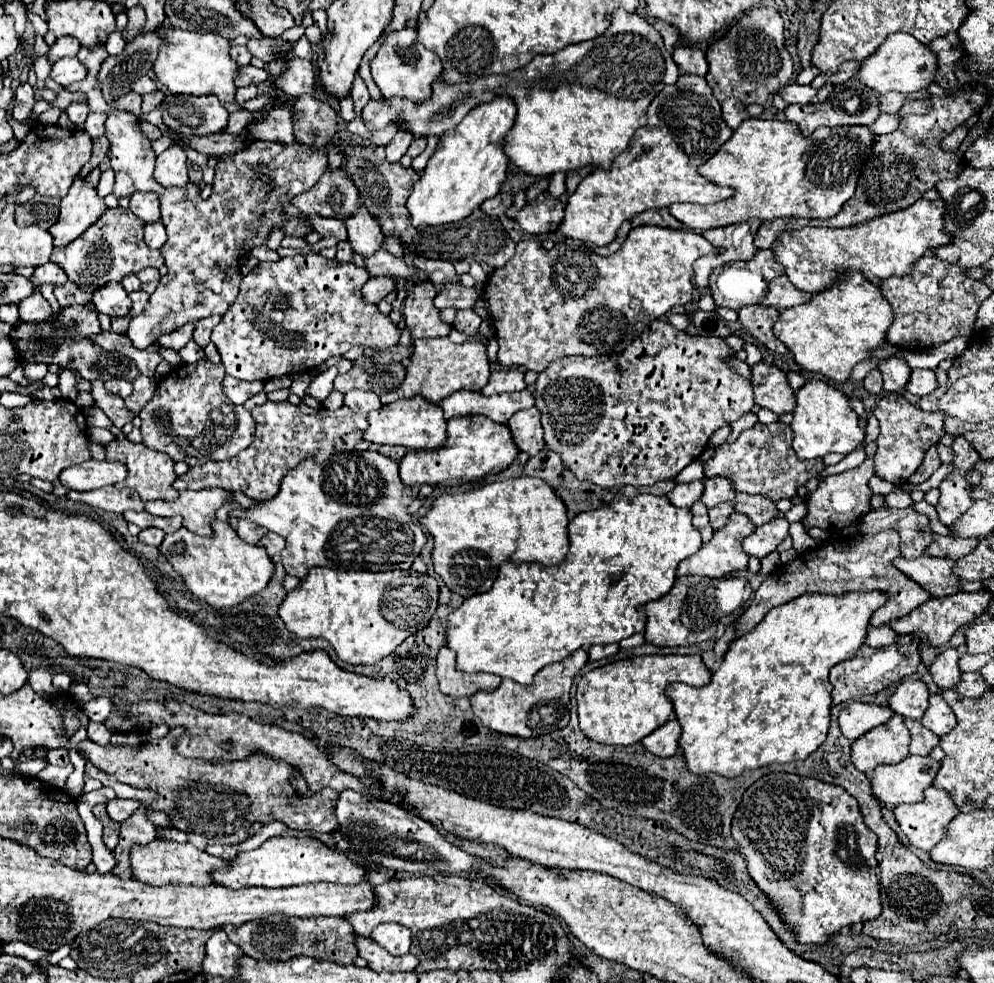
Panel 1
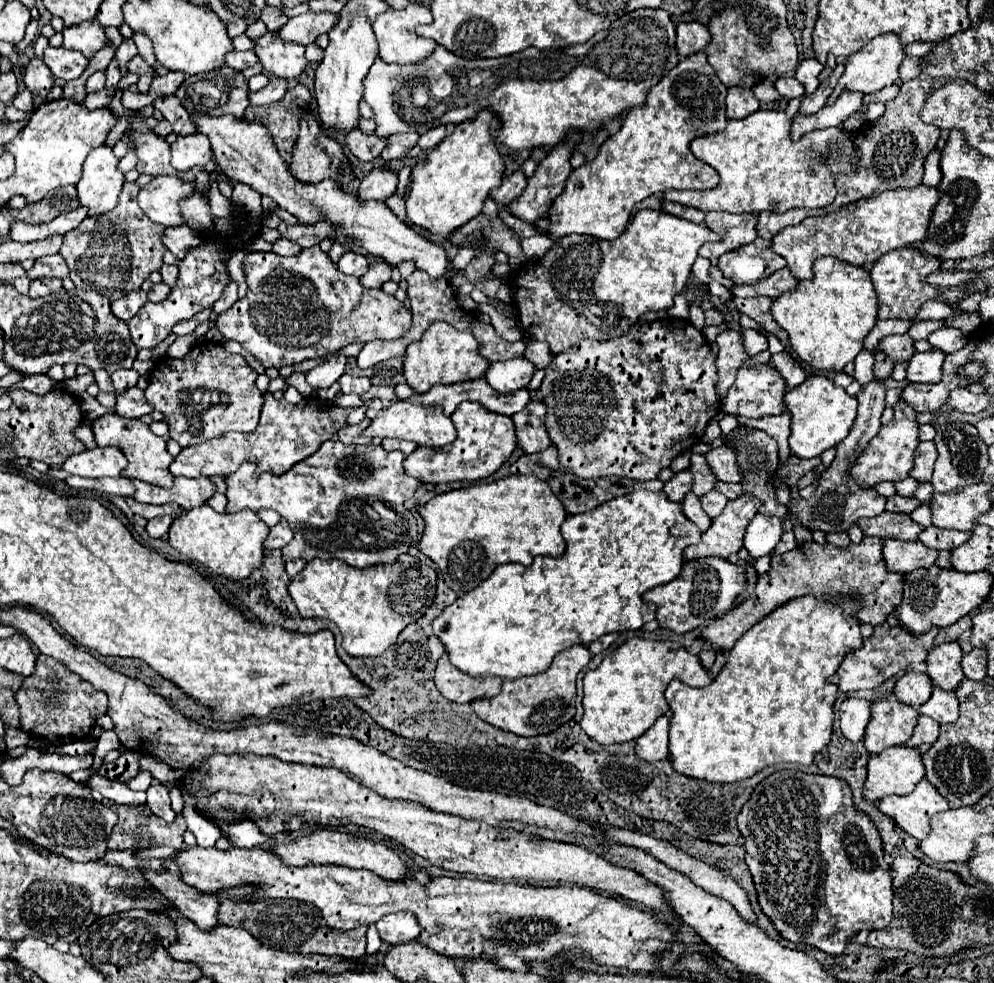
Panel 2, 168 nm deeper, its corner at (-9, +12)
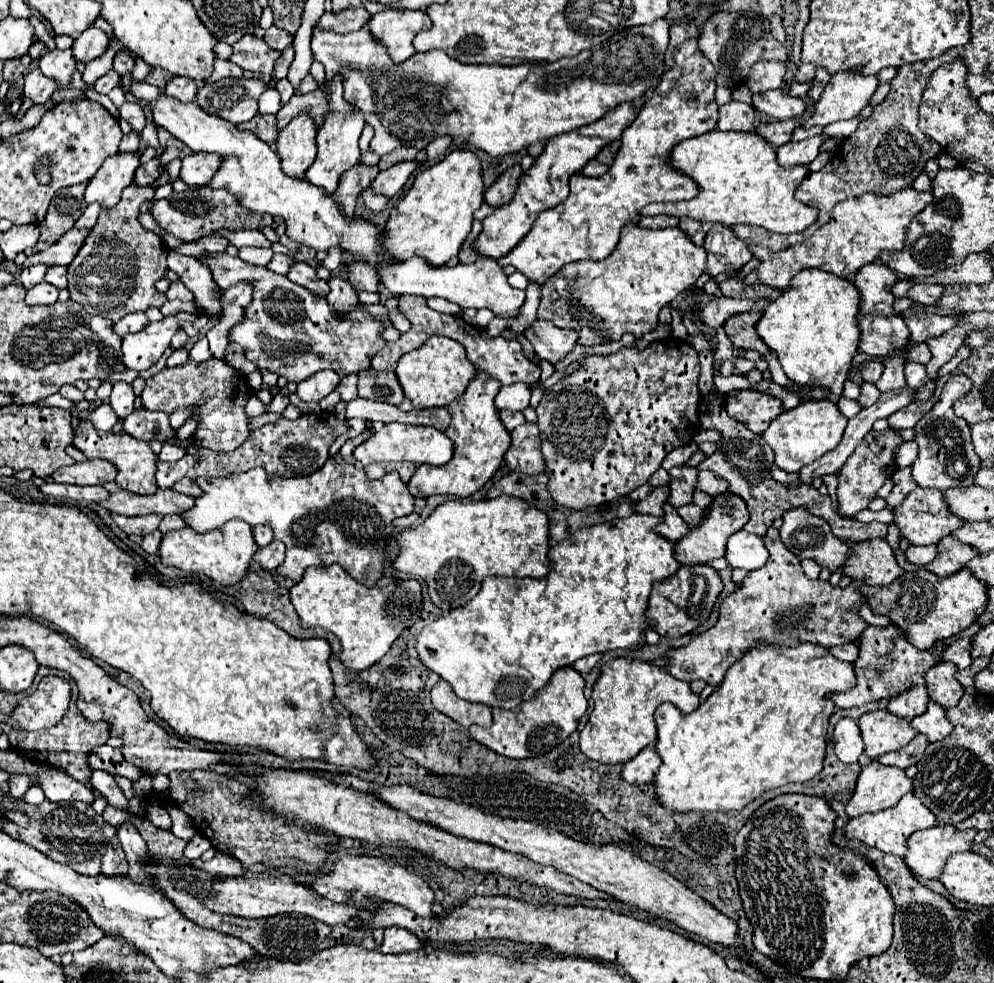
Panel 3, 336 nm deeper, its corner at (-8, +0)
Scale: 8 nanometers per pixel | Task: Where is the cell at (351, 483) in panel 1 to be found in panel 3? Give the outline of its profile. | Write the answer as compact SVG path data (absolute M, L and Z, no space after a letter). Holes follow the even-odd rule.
M328 460L318 472L300 478L280 478L276 474L268 474L264 468L254 468L228 478L218 478L218 480L198 478L194 482L202 488L202 496L196 498L190 510L184 510L180 514L186 526L200 534L220 528L232 518L240 518L250 526L258 524L270 526L274 532L274 540L280 540L286 546L286 558L280 564L278 572L286 578L292 578L294 582L302 580L304 570L308 566L332 566L336 562L356 582L368 588L374 586L376 580L382 576L384 560L390 558L390 550L394 544L392 520L412 514L412 502L414 502L414 496L408 492L406 484L398 478L396 472L386 474L380 480L368 480L362 470L356 470L350 464L340 466L334 460Z

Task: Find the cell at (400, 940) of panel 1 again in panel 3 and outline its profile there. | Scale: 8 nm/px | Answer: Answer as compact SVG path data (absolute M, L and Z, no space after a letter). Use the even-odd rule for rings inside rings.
M386 928L384 930L384 942L380 946L382 954L404 954L422 948L422 942L416 934L404 930L404 928Z

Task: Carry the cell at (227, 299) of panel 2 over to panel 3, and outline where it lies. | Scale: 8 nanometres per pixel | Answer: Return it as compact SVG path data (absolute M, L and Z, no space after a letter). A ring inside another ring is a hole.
M240 282L222 292L222 302L236 302L240 306L248 306L252 302L252 286L248 282Z

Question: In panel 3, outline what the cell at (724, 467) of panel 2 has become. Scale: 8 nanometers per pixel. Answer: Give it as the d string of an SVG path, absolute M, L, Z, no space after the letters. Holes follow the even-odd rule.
M700 470L698 472L696 488L706 492L708 496L718 496L718 492L726 492L728 490L726 480L722 480L720 476L714 476L714 472L710 472L710 470Z

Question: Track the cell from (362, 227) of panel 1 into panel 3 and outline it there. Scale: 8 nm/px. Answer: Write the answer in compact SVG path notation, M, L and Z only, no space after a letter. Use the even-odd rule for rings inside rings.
M410 160L410 162L398 162L392 168L380 172L376 176L376 180L372 182L372 190L376 194L384 194L388 198L392 198L398 190L402 190L402 186L408 182L408 178L412 176L412 172L416 172L420 168L418 160Z

